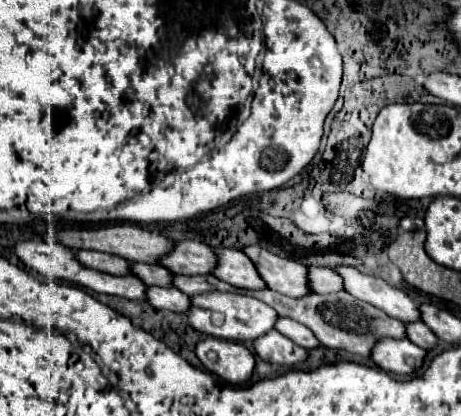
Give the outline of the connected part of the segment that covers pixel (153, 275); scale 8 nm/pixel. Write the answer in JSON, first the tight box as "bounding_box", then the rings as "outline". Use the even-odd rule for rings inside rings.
{"bounding_box":[130,263,172,287],"outline":[[[130,263],[130,273],[138,275],[148,287],[158,285],[158,287],[172,287],[172,273],[156,263]]]}

